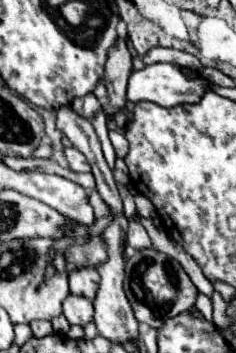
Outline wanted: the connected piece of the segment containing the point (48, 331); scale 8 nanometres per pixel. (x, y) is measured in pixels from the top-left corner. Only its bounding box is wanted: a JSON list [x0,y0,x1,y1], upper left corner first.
[32,321,52,337]

